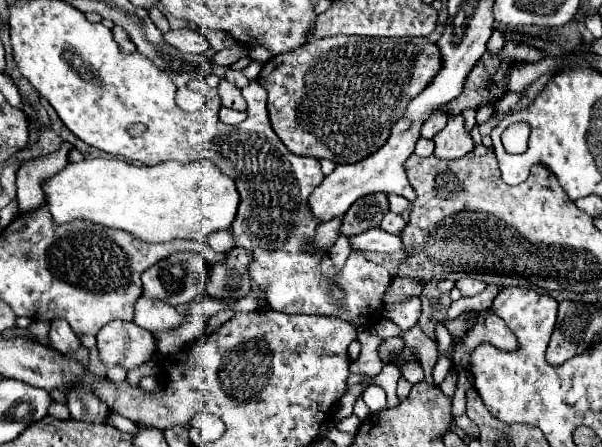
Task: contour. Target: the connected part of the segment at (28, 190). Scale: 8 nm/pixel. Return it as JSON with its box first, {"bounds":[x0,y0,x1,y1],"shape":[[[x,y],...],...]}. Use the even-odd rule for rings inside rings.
{"bounds":[17,143,73,211],"shape":[[[63,143],[59,151],[31,159],[23,163],[17,169],[17,201],[19,201],[19,211],[33,211],[39,207],[45,197],[41,195],[41,181],[47,179],[49,175],[59,173],[67,163],[67,153],[71,151],[73,145]]]}

